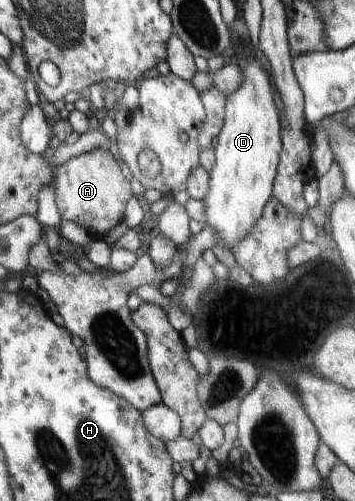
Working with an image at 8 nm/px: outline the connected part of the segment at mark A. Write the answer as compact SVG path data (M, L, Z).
M93 151L53 168L52 184L60 217L81 225L93 239L103 239L124 221L125 205L133 197L130 183L113 157L110 151Z

